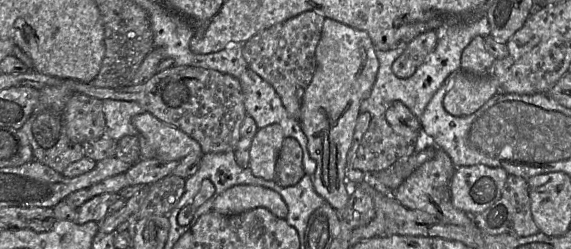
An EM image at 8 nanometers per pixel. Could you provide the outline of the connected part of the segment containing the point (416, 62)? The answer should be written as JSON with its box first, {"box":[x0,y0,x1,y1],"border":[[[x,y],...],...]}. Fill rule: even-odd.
{"box":[392,30,438,79],"border":[[[429,30],[412,39],[393,62],[392,72],[402,79],[412,76],[426,56],[434,49],[437,40],[438,33],[435,30]]]}

